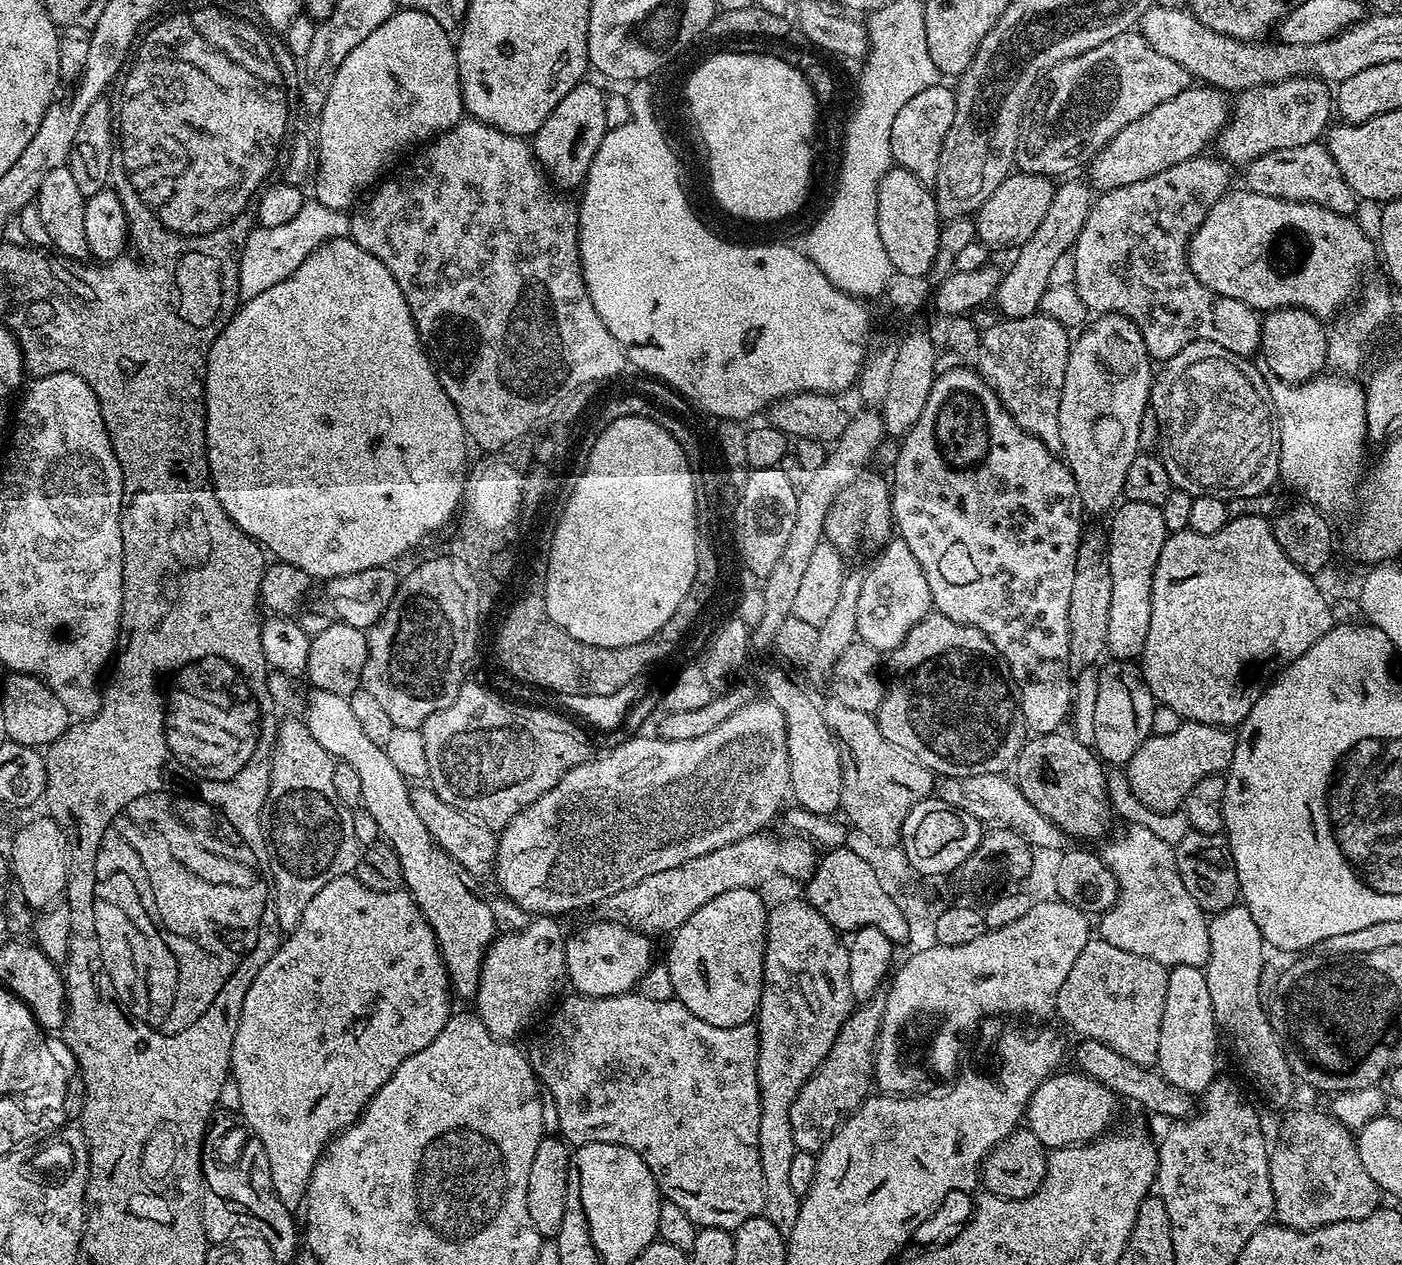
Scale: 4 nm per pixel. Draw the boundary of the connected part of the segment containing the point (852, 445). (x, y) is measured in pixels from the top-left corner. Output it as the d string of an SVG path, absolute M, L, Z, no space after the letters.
M874 410L865 411L862 416L849 419L847 428L839 439L831 445L826 462L812 472L810 482L797 491L798 514L794 522L794 530L790 533L790 542L786 542L786 550L782 550L782 558L774 565L774 570L762 582L762 591L766 598L766 611L762 614L762 622L751 629L750 648L753 653L764 652L776 643L776 635L782 622L792 615L792 603L798 594L798 585L802 582L802 574L806 574L806 565L814 555L814 550L825 539L824 527L826 516L832 504L846 486L850 486L859 476L865 475L868 463L882 440L886 438L884 419Z

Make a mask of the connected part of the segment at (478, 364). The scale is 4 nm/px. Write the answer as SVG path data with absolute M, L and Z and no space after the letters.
M464 118L449 132L441 132L431 142L425 143L417 152L420 153L401 172L381 179L371 189L372 197L368 201L365 199L351 213L350 238L355 244L362 246L362 250L374 254L374 258L378 258L378 262L382 262L382 266L386 266L386 270L394 274L394 282L398 282L398 290L402 290L406 306L410 306L420 342L432 362L438 382L442 382L442 390L446 390L450 402L454 402L462 418L462 426L469 441L475 447L477 444L478 447L485 448L488 451L485 453L496 454L503 450L506 442L514 442L513 437L532 424L536 416L548 412L552 406L552 394L558 392L558 384L572 382L574 368L617 368L623 373L626 368L626 353L618 338L614 338L614 334L606 330L606 322L598 318L584 281L584 271L580 265L580 209L577 201L552 200L548 193L549 181L536 163L532 145L525 137L511 136L481 120Z

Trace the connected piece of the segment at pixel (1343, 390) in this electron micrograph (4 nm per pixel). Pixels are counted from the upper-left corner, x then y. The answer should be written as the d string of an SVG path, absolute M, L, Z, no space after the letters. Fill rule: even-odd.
M1321 374L1304 384L1287 384L1284 380L1271 379L1268 395L1274 401L1274 416L1278 421L1280 445L1279 479L1301 492L1307 503L1321 510L1329 510L1335 504L1348 504L1352 500L1352 487L1364 460L1366 423L1364 414L1365 389L1355 384L1355 379L1339 374Z

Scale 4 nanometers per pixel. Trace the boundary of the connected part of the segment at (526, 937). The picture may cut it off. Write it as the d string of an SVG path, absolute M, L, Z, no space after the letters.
M535 917L520 932L495 937L480 968L479 990L474 1003L476 1014L493 1037L513 1041L547 1006L548 1000L564 986L565 939L560 922L553 917Z

